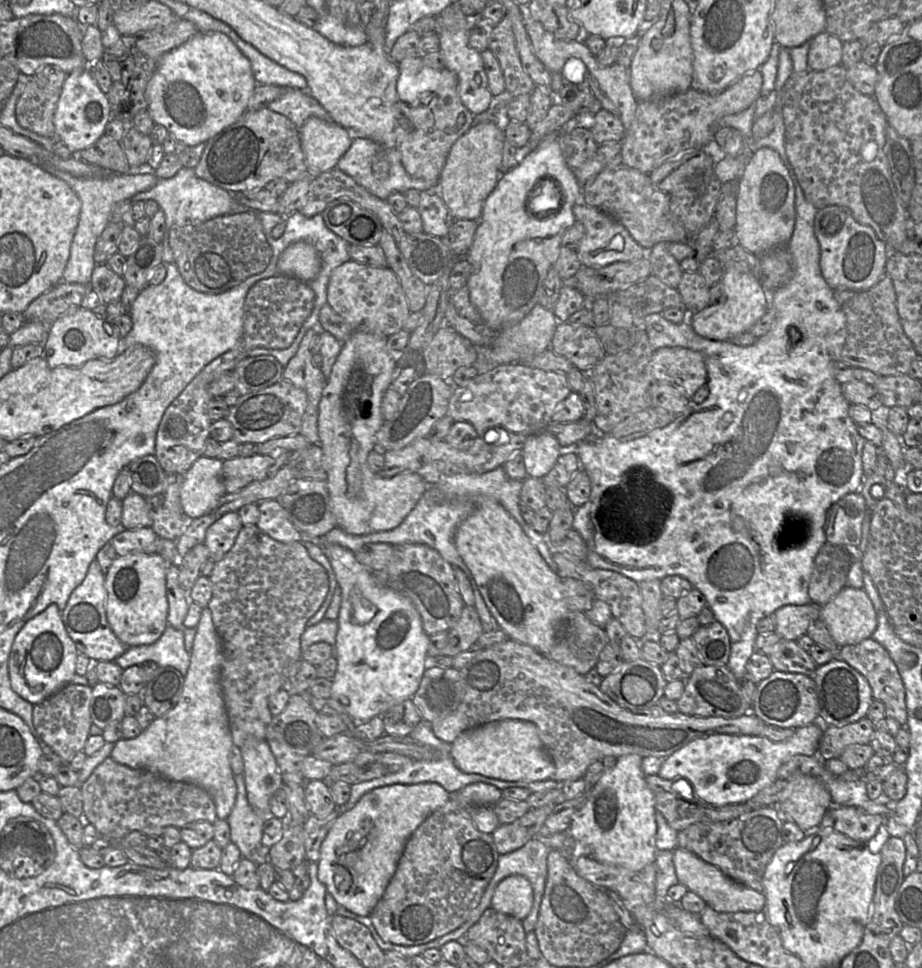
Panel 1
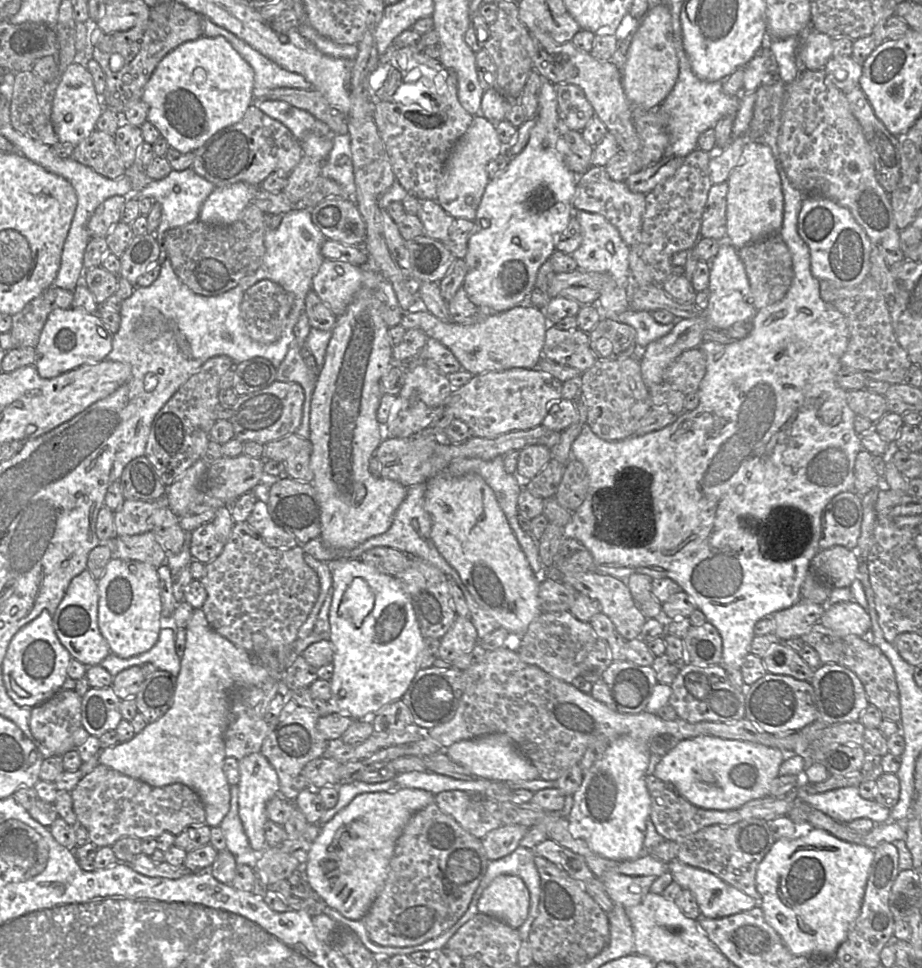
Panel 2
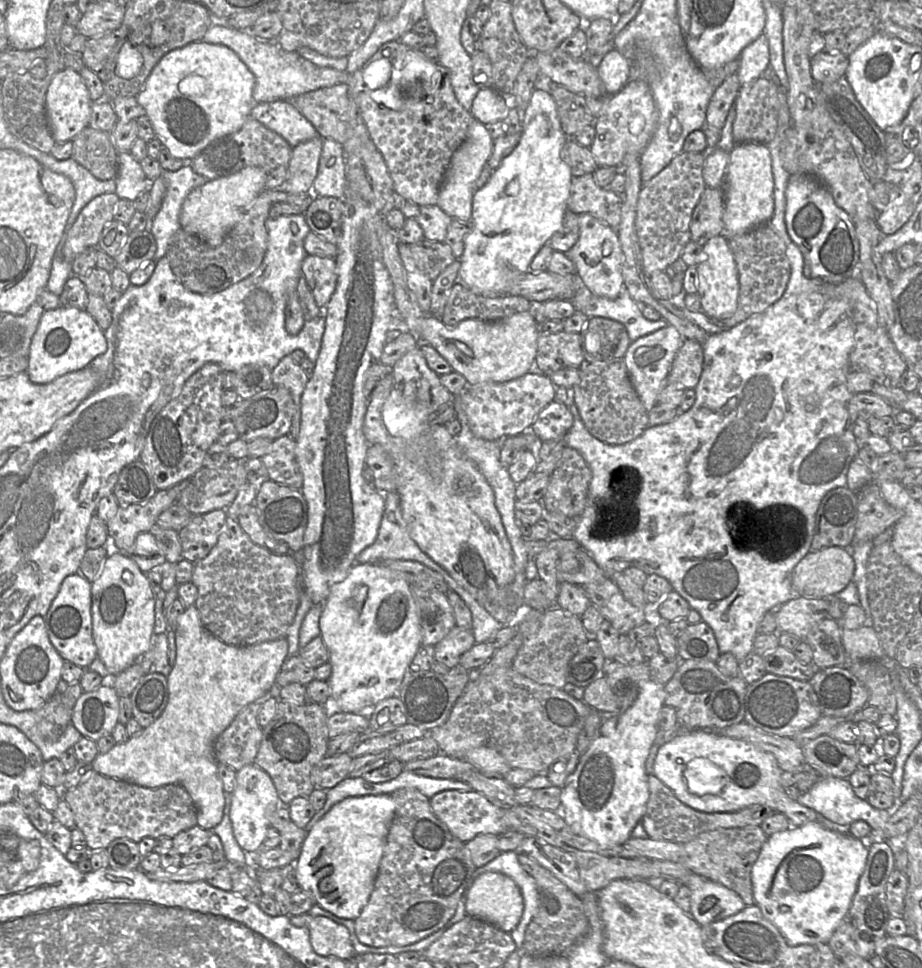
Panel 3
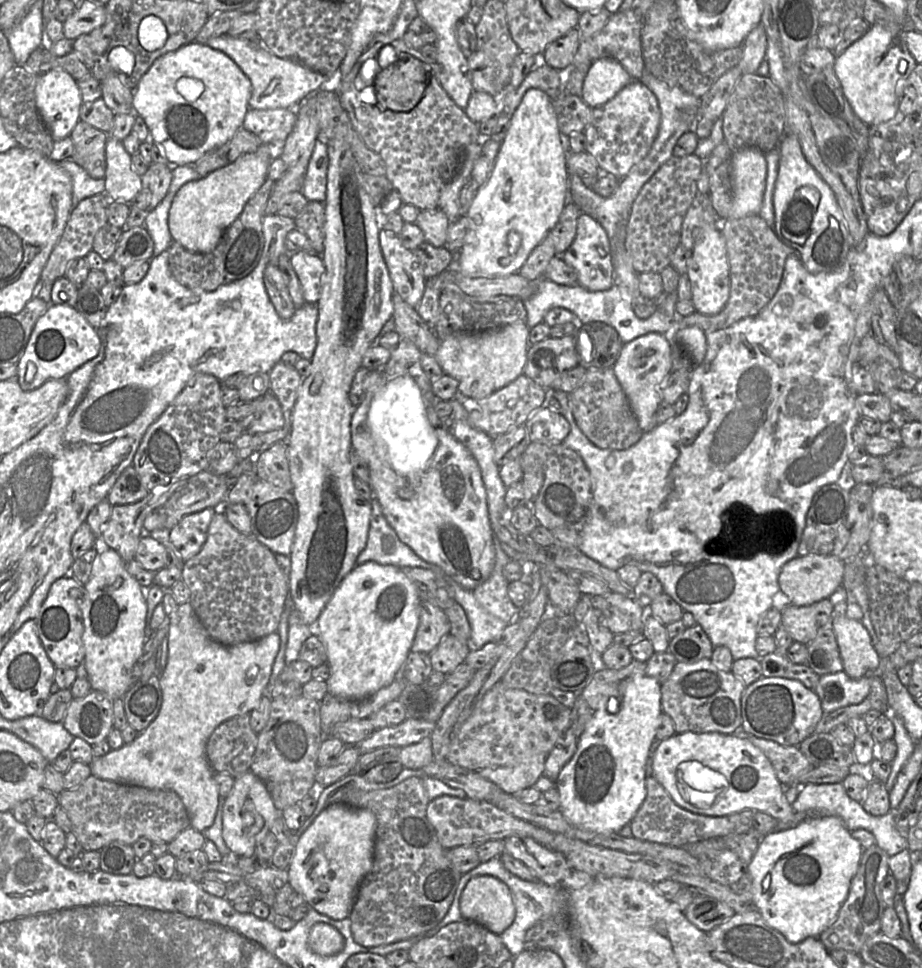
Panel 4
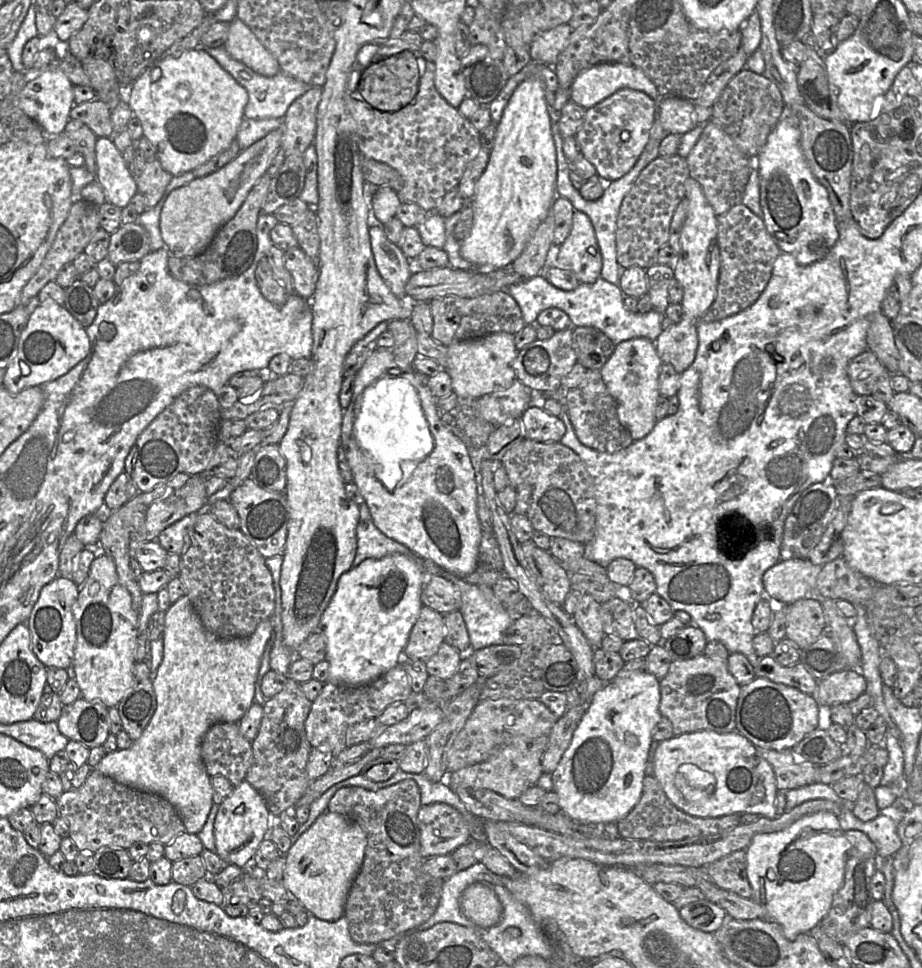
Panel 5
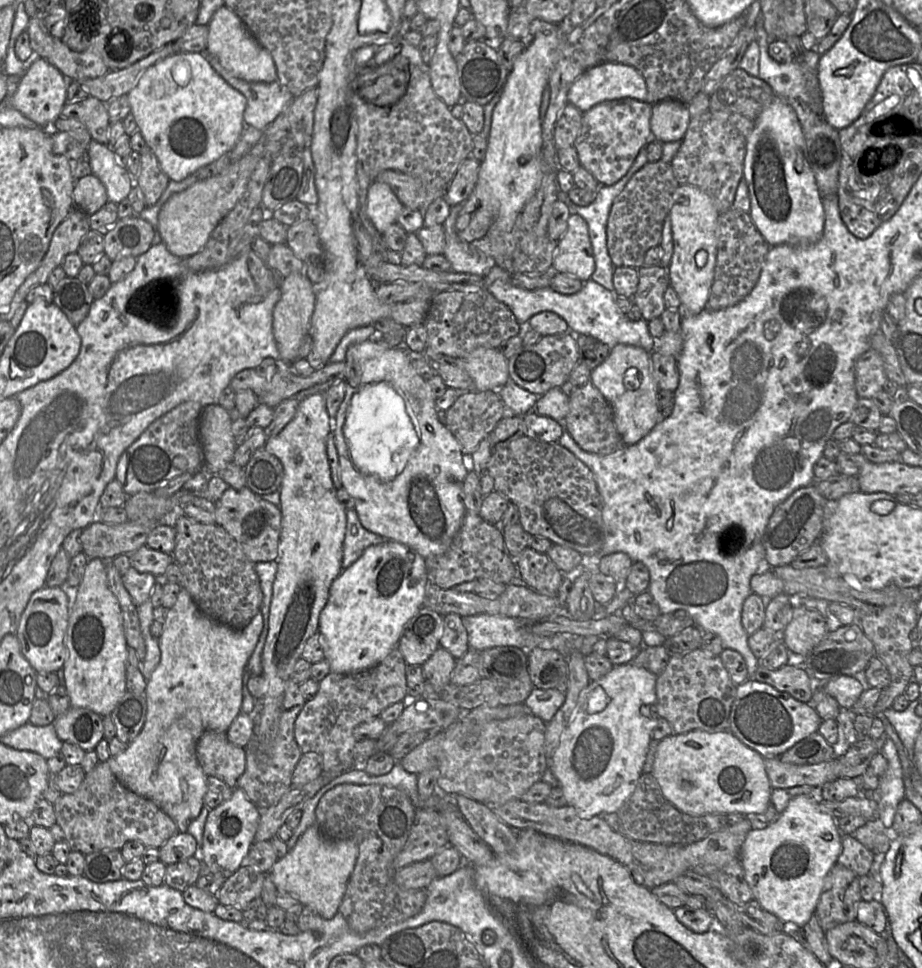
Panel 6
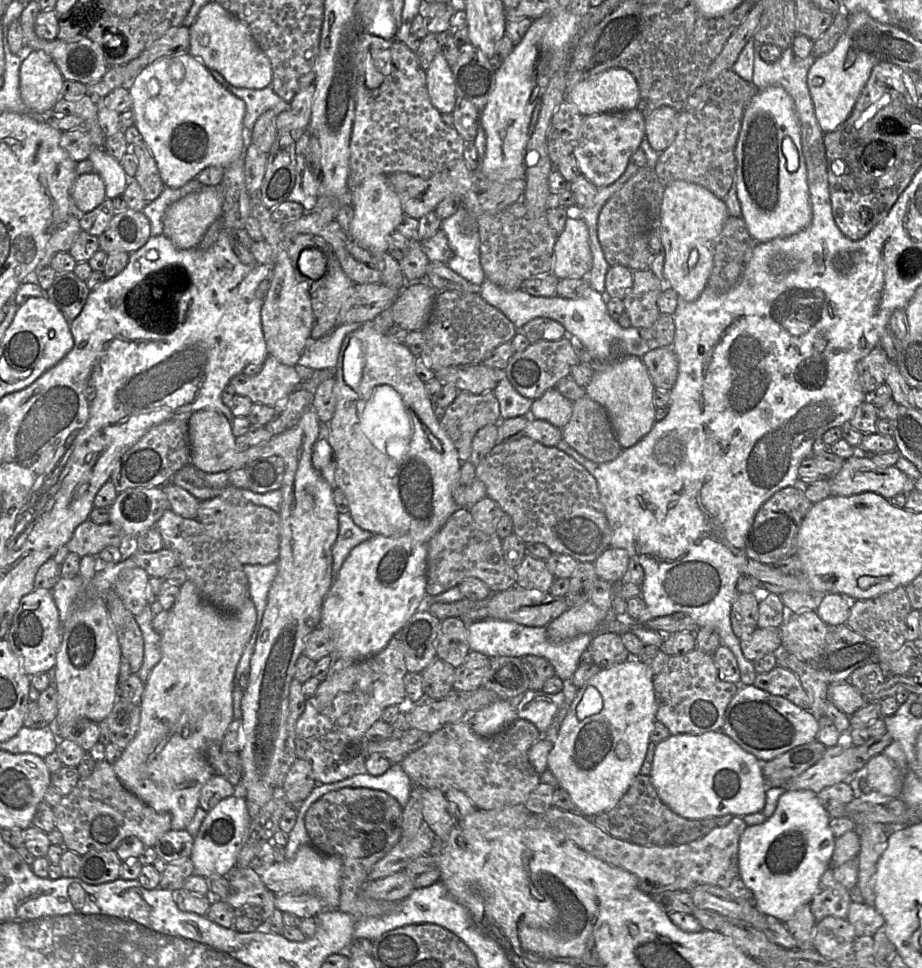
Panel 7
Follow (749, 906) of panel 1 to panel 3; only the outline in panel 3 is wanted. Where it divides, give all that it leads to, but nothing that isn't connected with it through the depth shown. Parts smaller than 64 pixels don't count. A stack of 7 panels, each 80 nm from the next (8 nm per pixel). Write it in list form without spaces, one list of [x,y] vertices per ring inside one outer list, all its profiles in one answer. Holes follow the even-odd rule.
[[[690,872],[682,885],[691,891],[689,915],[701,927],[737,914],[746,907],[736,892],[699,874]]]

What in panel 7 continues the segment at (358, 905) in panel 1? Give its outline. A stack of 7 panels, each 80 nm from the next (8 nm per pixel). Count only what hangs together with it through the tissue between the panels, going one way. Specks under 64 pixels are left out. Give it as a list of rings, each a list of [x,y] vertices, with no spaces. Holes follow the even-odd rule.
[[[309,843],[300,846],[292,859],[272,864],[262,864],[256,859],[251,866],[259,875],[267,890],[275,895],[293,893],[306,893],[317,896],[323,902],[323,910],[338,908],[342,882],[342,860],[338,856],[324,855]]]

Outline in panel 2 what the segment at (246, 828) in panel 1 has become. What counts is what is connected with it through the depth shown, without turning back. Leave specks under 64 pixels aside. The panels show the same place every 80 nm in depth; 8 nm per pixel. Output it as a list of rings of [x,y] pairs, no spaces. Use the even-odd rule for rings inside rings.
[[[239,785],[230,786],[230,809],[220,827],[226,838],[227,849],[234,855],[237,865],[244,864],[255,869],[262,851],[255,851],[245,833],[239,816]]]

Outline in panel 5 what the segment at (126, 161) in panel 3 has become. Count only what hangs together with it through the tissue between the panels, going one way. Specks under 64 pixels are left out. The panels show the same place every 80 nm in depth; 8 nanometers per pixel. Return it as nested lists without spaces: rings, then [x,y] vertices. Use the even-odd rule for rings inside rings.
[[[98,137],[95,145],[95,178],[104,189],[107,201],[121,208],[138,192],[137,180],[126,166],[111,137]]]

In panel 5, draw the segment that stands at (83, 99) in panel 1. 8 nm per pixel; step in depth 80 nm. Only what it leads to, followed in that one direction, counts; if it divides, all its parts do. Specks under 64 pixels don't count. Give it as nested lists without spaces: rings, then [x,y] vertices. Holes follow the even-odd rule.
[[[48,66],[42,70],[30,71],[30,79],[18,95],[18,107],[36,121],[48,136],[65,132],[71,119],[70,111],[75,105],[73,87],[66,74],[59,68]]]

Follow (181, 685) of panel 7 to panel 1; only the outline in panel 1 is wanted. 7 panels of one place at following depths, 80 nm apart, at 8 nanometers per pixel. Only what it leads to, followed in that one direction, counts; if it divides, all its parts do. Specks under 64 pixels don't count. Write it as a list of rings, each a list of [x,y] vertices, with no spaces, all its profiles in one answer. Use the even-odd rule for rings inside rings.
[[[208,608],[202,610],[190,655],[189,669],[184,675],[183,691],[177,705],[162,717],[155,718],[151,725],[136,738],[122,739],[115,743],[110,758],[133,769],[148,770],[166,779],[191,783],[205,789],[215,802],[217,818],[227,820],[237,799],[235,775],[229,761],[234,744],[220,685],[223,643]]]

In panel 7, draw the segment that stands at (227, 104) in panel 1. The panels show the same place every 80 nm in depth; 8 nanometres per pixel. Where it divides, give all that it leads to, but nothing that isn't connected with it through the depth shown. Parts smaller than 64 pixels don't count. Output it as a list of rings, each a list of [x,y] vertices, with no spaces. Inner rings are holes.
[[[190,54],[166,57],[144,68],[129,89],[135,127],[150,149],[165,187],[178,189],[210,166],[228,167],[244,153],[245,102],[219,83],[211,71]]]

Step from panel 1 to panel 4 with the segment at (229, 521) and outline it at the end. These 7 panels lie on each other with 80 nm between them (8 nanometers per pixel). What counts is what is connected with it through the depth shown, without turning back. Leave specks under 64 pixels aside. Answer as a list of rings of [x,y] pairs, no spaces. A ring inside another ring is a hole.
[[[207,508],[182,518],[168,534],[170,542],[183,561],[196,556],[202,549],[209,525],[216,511]]]

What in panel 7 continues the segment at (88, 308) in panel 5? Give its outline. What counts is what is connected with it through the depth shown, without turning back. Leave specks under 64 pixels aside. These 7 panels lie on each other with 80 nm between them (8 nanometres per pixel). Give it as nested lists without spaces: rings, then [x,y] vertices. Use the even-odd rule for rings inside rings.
[[[73,272],[57,273],[46,297],[63,313],[68,322],[76,319],[90,295],[86,282]]]

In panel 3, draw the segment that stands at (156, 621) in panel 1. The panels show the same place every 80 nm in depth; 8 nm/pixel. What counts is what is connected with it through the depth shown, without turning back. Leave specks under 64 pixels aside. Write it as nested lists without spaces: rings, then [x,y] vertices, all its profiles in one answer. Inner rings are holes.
[[[113,554],[105,560],[101,575],[92,582],[92,632],[97,647],[97,657],[111,676],[116,676],[134,664],[136,659],[151,648],[155,626],[155,599],[146,574],[131,558]]]

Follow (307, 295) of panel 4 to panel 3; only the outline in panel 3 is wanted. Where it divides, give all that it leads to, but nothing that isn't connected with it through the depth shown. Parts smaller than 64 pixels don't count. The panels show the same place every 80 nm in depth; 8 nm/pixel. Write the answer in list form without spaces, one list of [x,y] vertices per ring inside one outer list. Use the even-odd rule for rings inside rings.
[[[307,255],[302,262],[301,273],[317,305],[324,309],[329,303],[337,284],[335,259]]]

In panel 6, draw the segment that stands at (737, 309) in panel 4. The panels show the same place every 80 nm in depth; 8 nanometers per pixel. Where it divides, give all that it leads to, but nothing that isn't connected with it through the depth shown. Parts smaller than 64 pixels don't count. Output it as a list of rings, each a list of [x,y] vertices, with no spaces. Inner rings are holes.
[[[732,207],[720,213],[717,221],[717,261],[706,309],[727,309],[747,297],[759,280],[770,248],[748,212]]]

